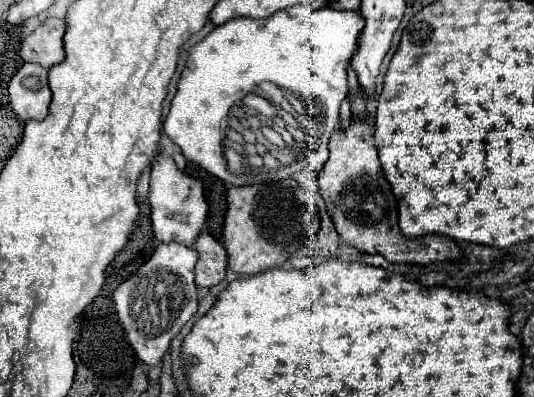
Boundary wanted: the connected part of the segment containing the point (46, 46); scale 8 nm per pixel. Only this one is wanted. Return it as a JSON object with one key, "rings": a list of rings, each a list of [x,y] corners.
{"rings":[[[46,19],[32,35],[20,41],[20,57],[30,63],[38,63],[44,69],[60,63],[64,59],[62,35],[66,29],[64,19]]]}

